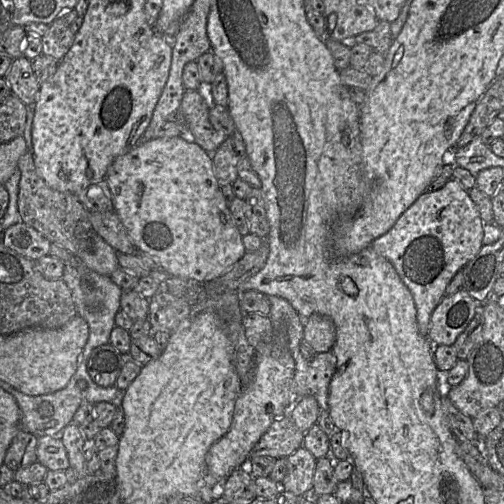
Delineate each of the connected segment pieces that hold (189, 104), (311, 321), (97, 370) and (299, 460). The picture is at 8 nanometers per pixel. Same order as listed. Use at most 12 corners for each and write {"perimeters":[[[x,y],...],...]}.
{"perimeters":[[[186,89],[180,105],[182,136],[205,151],[217,150],[227,135],[210,120],[210,105]],[[304,318],[303,340],[317,353],[336,341],[334,322]],[[111,343],[94,348],[87,372],[112,387],[129,354]],[[301,446],[287,458],[281,489],[307,497],[317,459]]]}

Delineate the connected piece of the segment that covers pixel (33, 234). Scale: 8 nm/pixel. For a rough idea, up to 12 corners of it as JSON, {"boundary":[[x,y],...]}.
{"boundary":[[25,223],[3,232],[1,242],[30,260],[48,255],[47,238]]}

